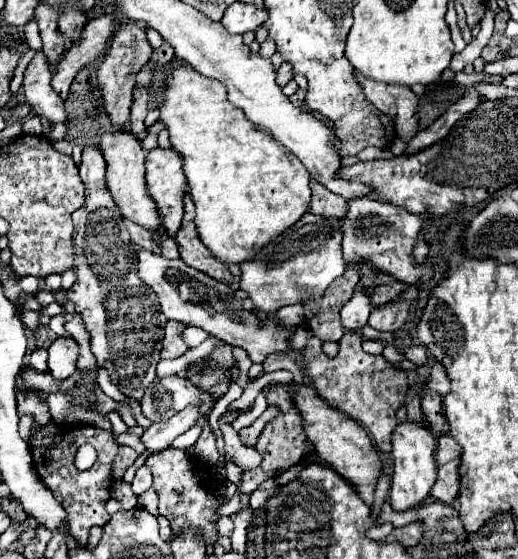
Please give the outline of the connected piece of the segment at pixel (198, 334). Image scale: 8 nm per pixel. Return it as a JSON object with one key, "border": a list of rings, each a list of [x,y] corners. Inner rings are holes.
{"border":[[[187,327],[183,333],[182,337],[185,343],[190,347],[195,347],[199,345],[209,336],[203,329],[198,327]]]}

